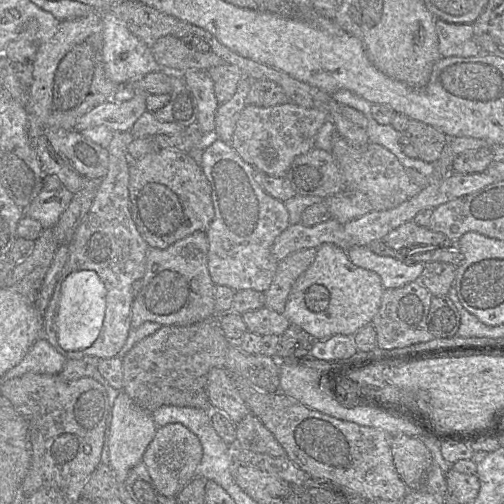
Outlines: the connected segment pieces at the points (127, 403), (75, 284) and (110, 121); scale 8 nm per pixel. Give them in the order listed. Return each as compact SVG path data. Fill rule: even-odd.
M121 390L113 405L109 436L109 466L119 484L124 485L129 471L142 461L143 454L154 438L157 428L152 412L139 407Z
M80 270L69 274L62 284L57 283L48 307L44 312L44 327L41 337L45 337L50 344L64 357L67 354L83 350L93 344L103 325L106 309L106 288L93 270Z
M136 92L136 95L126 102L102 103L82 116L74 130L82 132L93 127L105 126L114 132L130 131L135 122L147 111L148 95L152 94Z

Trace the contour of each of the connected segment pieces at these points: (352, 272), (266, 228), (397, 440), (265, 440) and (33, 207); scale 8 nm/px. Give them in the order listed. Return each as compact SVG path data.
M323 244L318 247L312 265L293 284L283 314L291 325L302 328L318 341L336 335L354 336L372 324L384 290L378 274L355 266L347 251L333 244Z
M214 135L211 136L210 139L208 139L208 145L204 148L201 168L211 186L212 201L215 211L214 219L211 222L208 230L206 231L209 242L208 267L213 282L215 283L215 285L229 286L234 291L256 290L261 293L265 293L269 289L274 279L279 263L279 261L277 261L271 253L272 245L275 239L290 225L289 213L285 206L285 203L280 201L279 199L272 197L263 189L263 187L256 180L256 170L239 156L239 154L234 150L230 143L226 143Z
M392 435L391 452L395 469L409 491L421 489L432 465L432 455L418 438Z
M253 413L237 423L236 444L240 448L272 457L285 457L286 452L274 435Z
M65 187L55 191L43 190L24 210L24 215L40 222L44 229L53 228L68 208L73 196Z

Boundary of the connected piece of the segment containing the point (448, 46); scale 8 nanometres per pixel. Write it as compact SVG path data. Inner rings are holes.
M435 19L434 26L441 57L473 57L482 53L474 40L472 24L452 24Z

